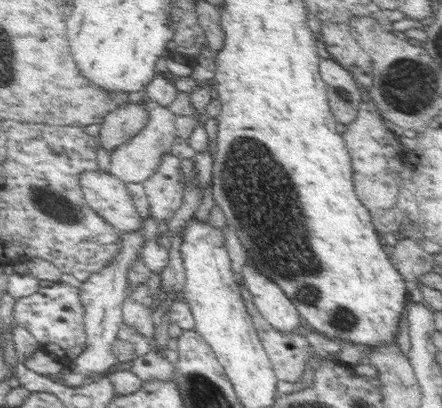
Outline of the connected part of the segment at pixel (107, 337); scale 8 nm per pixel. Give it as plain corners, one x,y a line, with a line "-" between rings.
141,228
137,229
137,231
132,231
131,234
121,233
119,237
122,242
120,253
111,259
109,265
105,265
103,269
93,274
87,281
82,282
79,287
84,311
86,346
73,359
72,366
70,368
62,368
59,373
61,384
65,388
81,388
94,380
94,378
99,378
99,373
103,373
119,363
115,357
113,345
119,328
123,323
123,303
131,295
127,272
146,244

